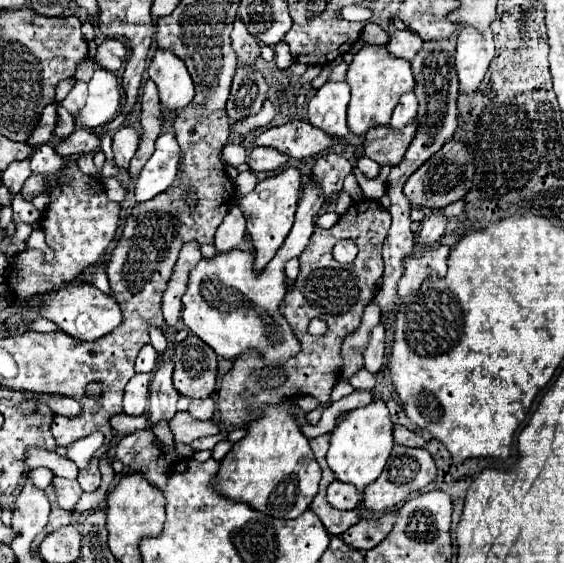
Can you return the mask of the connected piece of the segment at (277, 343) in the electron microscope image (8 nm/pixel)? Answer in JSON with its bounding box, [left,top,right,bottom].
[183,180,325,364]

